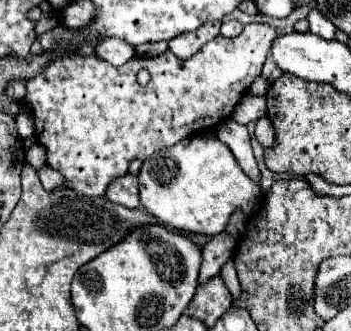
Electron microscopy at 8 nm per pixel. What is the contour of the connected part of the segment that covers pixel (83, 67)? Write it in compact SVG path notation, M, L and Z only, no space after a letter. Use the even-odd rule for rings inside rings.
M252 23L246 25L244 31L234 39L218 35L186 61L178 59L172 51L164 51L156 57L134 57L120 67L114 67L96 55L58 57L50 61L44 71L26 79L24 97L24 105L36 125L36 137L46 149L46 163L60 171L66 179L66 185L80 195L104 197L108 185L128 173L132 159L146 161L152 153L176 145L194 133L194 125L196 133L204 133L208 129L216 129L224 119L228 119L236 103L248 93L252 81L260 77L274 37L276 31L270 25ZM140 69L150 73L146 87L138 85L136 81Z

